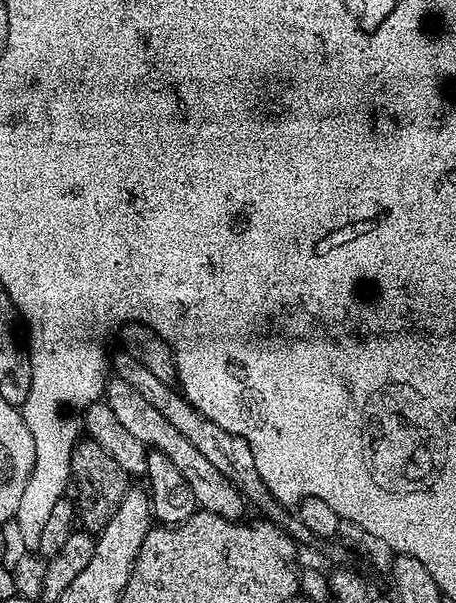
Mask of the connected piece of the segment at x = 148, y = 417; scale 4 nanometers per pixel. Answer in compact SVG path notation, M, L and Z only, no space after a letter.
M118 377L110 380L104 388L104 400L120 422L120 426L124 426L124 430L128 430L128 434L132 434L132 438L136 438L141 444L172 458L172 462L183 475L184 482L188 482L188 490L192 490L201 511L241 521L245 517L242 515L245 514L246 508L248 509L248 504L238 487L224 474L220 474L220 470L216 470L216 466L212 466L212 462L208 462L208 458L204 458L204 454L200 454L200 450L196 450L196 446L192 446L192 442L188 442L188 438L184 438L184 434L180 434L176 426L172 426L172 422L168 422L130 384Z

